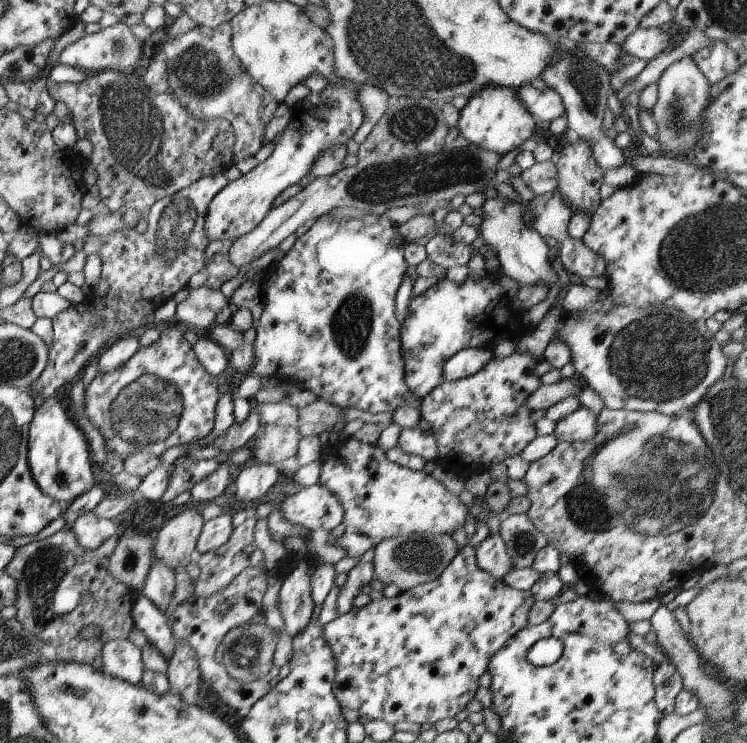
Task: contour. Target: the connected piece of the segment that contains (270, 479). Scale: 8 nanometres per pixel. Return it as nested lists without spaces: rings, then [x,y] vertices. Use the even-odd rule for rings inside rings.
[[[249,464],[235,478],[235,500],[240,503],[255,502],[274,485],[277,470],[274,465]]]

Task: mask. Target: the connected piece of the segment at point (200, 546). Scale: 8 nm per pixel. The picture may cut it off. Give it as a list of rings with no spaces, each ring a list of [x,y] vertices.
[[[229,514],[217,516],[207,520],[198,535],[195,555],[203,555],[205,552],[220,548],[230,538],[232,532],[232,517]]]

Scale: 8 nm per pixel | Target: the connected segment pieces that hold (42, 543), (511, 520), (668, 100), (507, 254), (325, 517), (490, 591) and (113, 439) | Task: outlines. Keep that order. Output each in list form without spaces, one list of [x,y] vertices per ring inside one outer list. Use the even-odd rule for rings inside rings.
[[[63,528],[48,538],[15,549],[11,561],[3,570],[16,580],[16,622],[35,639],[56,646],[55,660],[87,664],[102,671],[102,647],[110,639],[126,639],[133,628],[130,609],[136,595],[107,571],[109,556],[117,542],[118,536],[113,536],[105,540],[102,547],[85,550],[76,542],[72,530]]]
[[[526,514],[510,515],[503,522],[500,522],[498,534],[503,540],[506,554],[509,556],[510,566],[514,569],[530,568],[537,552],[544,548],[548,543],[545,536],[538,532],[535,523],[527,519]]]
[[[690,56],[669,65],[655,84],[657,99],[650,110],[653,122],[657,127],[655,141],[659,144],[659,153],[683,158],[698,142],[702,128],[702,113],[710,102],[711,84],[695,67]]]
[[[506,198],[487,199],[479,209],[483,213],[483,220],[478,232],[483,237],[484,243],[491,246],[491,250],[499,260],[502,274],[513,280],[519,287],[544,285],[551,287],[560,275],[556,263],[548,259],[550,248],[544,239],[533,229],[527,229],[521,222],[524,208],[521,203],[509,201]]]
[[[320,483],[303,487],[277,503],[283,519],[309,530],[329,533],[343,521],[339,500]]]
[[[467,543],[465,547],[456,552],[456,556],[435,580],[407,589],[406,592],[400,593],[395,598],[387,599],[382,597],[379,600],[371,600],[365,607],[359,609],[351,608],[350,612],[339,615],[332,622],[322,626],[326,644],[330,647],[336,661],[332,692],[336,702],[339,704],[341,715],[347,724],[359,722],[365,726],[370,721],[384,721],[391,726],[401,721],[408,721],[418,725],[433,724],[439,720],[454,717],[458,712],[464,710],[465,706],[473,699],[474,693],[478,688],[478,678],[486,671],[491,656],[501,646],[504,646],[505,642],[511,639],[511,636],[514,636],[526,626],[528,611],[535,602],[529,591],[512,590],[503,582],[500,582],[499,579],[493,579],[486,571],[480,570],[476,566],[474,555],[475,548]]]
[[[170,322],[169,324],[161,326],[159,339],[156,342],[153,342],[150,346],[140,346],[137,352],[127,360],[127,363],[123,364],[119,369],[103,375],[99,375],[96,372],[94,380],[84,389],[84,415],[99,431],[101,437],[103,437],[105,441],[105,450],[107,450],[107,452],[116,453],[122,460],[129,456],[130,451],[146,451],[147,453],[153,454],[155,457],[159,457],[170,447],[179,447],[182,444],[195,442],[211,432],[214,426],[215,406],[217,405],[217,400],[221,396],[221,391],[219,390],[222,390],[216,379],[217,378],[212,375],[209,375],[197,361],[191,344],[183,338],[183,328],[174,322]]]

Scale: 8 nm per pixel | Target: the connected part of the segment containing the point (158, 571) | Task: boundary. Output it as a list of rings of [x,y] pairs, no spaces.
[[[153,556],[140,592],[163,613],[173,593],[174,576],[173,569],[163,565],[157,557]]]

